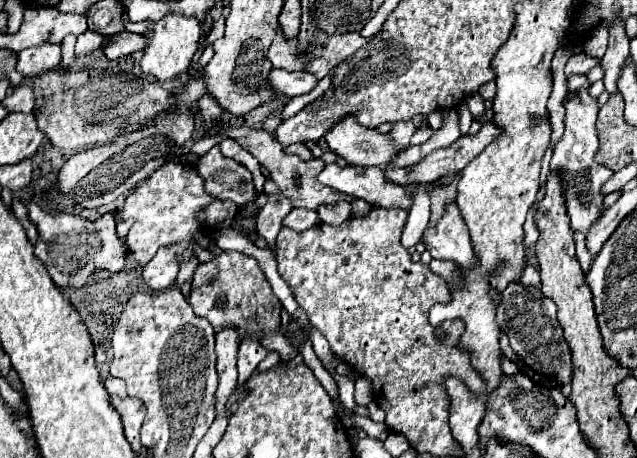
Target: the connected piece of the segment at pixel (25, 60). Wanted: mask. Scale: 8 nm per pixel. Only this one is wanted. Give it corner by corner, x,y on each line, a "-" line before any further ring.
41,44
17,54
17,72
21,72
23,76
35,78
47,70
57,68
59,62
61,62
61,46

